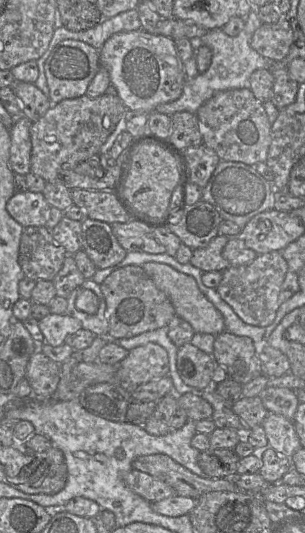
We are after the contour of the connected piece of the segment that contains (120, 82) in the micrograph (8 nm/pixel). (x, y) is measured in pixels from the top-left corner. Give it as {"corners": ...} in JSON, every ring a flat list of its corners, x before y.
{"corners":[[143,29,112,35,99,51,99,59,100,66,108,71,111,85,116,88,118,97,129,111,147,114,156,112,157,106,175,101,181,96,187,80,184,63,177,53,175,41,163,35,149,34]]}

